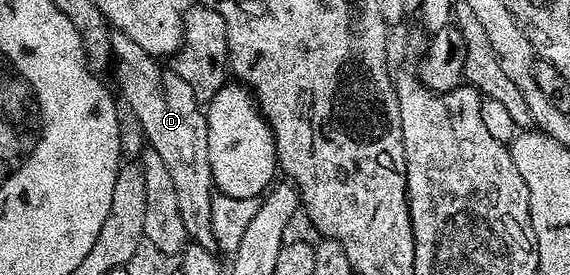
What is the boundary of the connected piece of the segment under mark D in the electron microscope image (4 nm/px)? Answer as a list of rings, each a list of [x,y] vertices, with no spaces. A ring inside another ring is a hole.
[[[114,30],[111,34],[111,49],[113,50],[113,58],[112,58],[112,67],[111,71],[114,71],[117,74],[117,87],[116,90],[119,92],[121,90],[120,98],[123,100],[125,98],[125,103],[127,106],[133,110],[133,115],[135,118],[141,122],[141,131],[143,134],[149,138],[148,146],[155,153],[159,153],[159,157],[163,157],[163,162],[167,165],[167,170],[171,172],[171,182],[175,184],[175,193],[179,200],[179,212],[180,216],[183,217],[183,224],[186,225],[186,233],[188,238],[192,240],[194,243],[201,244],[202,247],[209,249],[214,246],[213,240],[213,230],[211,229],[211,205],[213,204],[213,196],[215,194],[215,188],[213,186],[213,174],[211,173],[211,157],[207,153],[207,121],[205,120],[205,112],[204,110],[199,109],[197,111],[197,107],[192,103],[192,99],[195,98],[195,92],[191,84],[187,81],[183,81],[183,77],[179,77],[172,71],[168,66],[160,67],[158,60],[154,58],[154,56],[149,55],[147,53],[147,49],[142,49],[139,45],[135,45],[135,41],[131,41],[131,37],[127,37],[122,33],[122,31]]]

